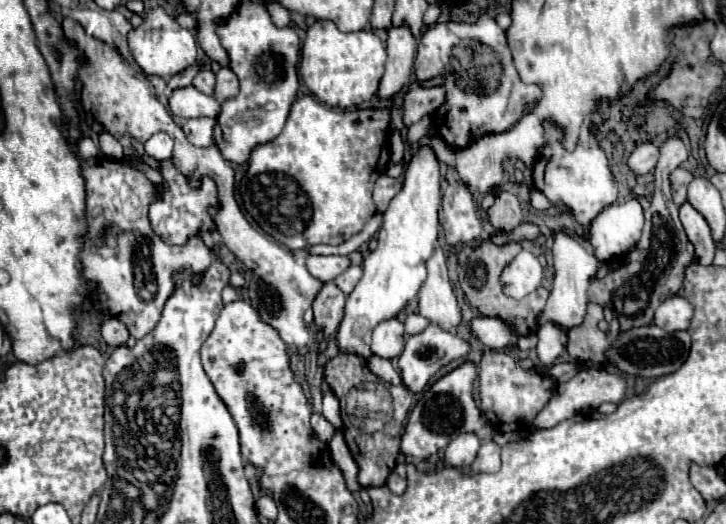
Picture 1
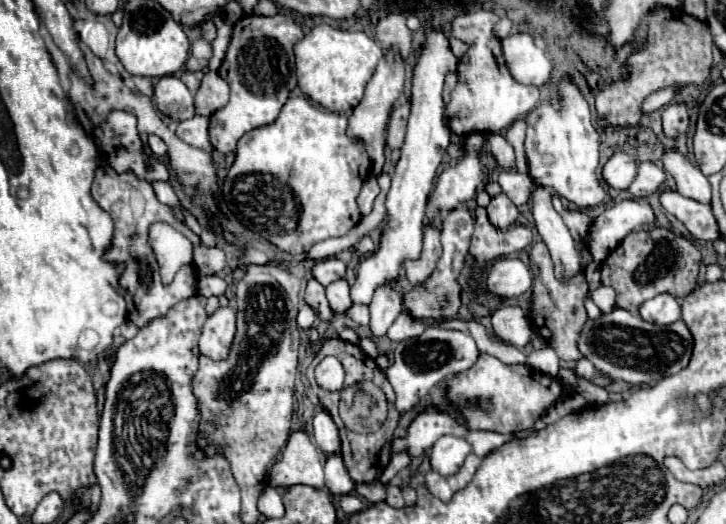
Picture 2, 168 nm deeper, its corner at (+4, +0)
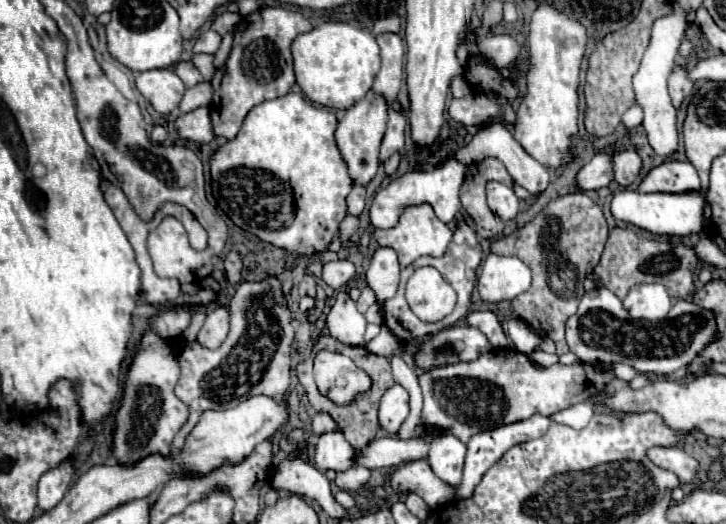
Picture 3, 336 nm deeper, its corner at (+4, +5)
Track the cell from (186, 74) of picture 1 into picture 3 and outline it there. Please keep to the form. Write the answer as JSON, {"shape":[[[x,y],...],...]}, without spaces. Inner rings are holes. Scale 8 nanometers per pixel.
{"shape":[[[205,29],[203,35],[199,35],[199,39],[193,45],[193,53],[215,53],[219,49],[221,43],[221,35],[217,35],[211,29]]]}

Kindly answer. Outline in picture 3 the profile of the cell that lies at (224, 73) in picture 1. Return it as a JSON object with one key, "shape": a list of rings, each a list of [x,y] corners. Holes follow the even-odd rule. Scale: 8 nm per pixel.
{"shape":[[[199,83],[195,87],[189,87],[183,95],[183,101],[179,105],[181,113],[189,113],[199,107],[207,107],[213,101],[213,87],[211,83]]]}

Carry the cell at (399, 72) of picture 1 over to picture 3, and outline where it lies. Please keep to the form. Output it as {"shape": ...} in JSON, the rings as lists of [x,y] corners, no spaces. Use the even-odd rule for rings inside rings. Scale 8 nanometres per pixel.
{"shape":[[[369,91],[365,95],[365,101],[359,101],[353,107],[349,107],[345,117],[339,121],[335,137],[337,137],[339,151],[343,153],[343,159],[347,161],[347,167],[349,167],[349,173],[351,173],[351,179],[355,181],[355,185],[367,185],[377,173],[379,145],[381,145],[383,133],[387,129],[387,113],[389,113],[389,105],[387,105],[385,97],[375,91]]]}

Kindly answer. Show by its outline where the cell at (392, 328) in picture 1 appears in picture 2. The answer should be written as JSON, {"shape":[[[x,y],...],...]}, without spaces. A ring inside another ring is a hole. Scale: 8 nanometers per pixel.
{"shape":[[[387,284],[379,286],[373,294],[373,300],[369,304],[371,308],[371,332],[373,336],[385,336],[395,318],[403,312],[403,300],[401,296]]]}

